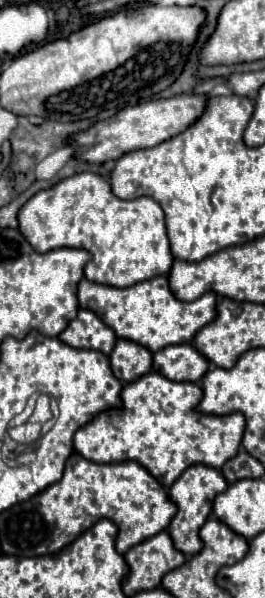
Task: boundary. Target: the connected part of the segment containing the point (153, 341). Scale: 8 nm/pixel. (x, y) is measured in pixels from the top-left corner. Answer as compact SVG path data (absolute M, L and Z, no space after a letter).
M154 277L126 289L98 285L90 283L88 279L82 279L78 283L78 303L82 309L86 307L94 311L120 339L136 341L138 345L152 349L152 353L156 349L162 349L164 345L190 343L196 331L214 321L216 317L214 293L206 293L190 303L178 301L168 287L168 277Z

